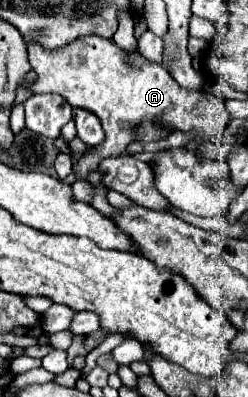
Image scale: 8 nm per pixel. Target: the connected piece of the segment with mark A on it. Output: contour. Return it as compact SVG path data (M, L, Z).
M84 36L58 50L44 50L38 44L28 44L28 58L38 80L30 84L32 94L60 94L72 108L84 108L96 114L104 126L106 140L100 146L90 148L76 164L74 170L84 180L90 170L98 168L98 162L108 156L118 156L134 142L134 130L146 120L160 120L168 132L188 132L194 142L220 140L226 136L230 114L224 98L210 92L192 92L180 88L172 76L160 66L144 60L138 52L126 54L112 40L100 36Z

